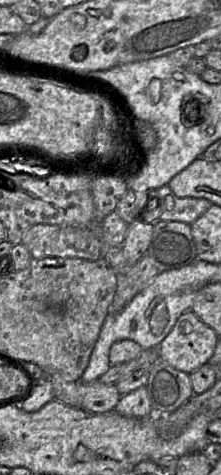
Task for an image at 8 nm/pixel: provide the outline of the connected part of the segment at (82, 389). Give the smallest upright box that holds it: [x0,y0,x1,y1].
[78,380,121,413]

